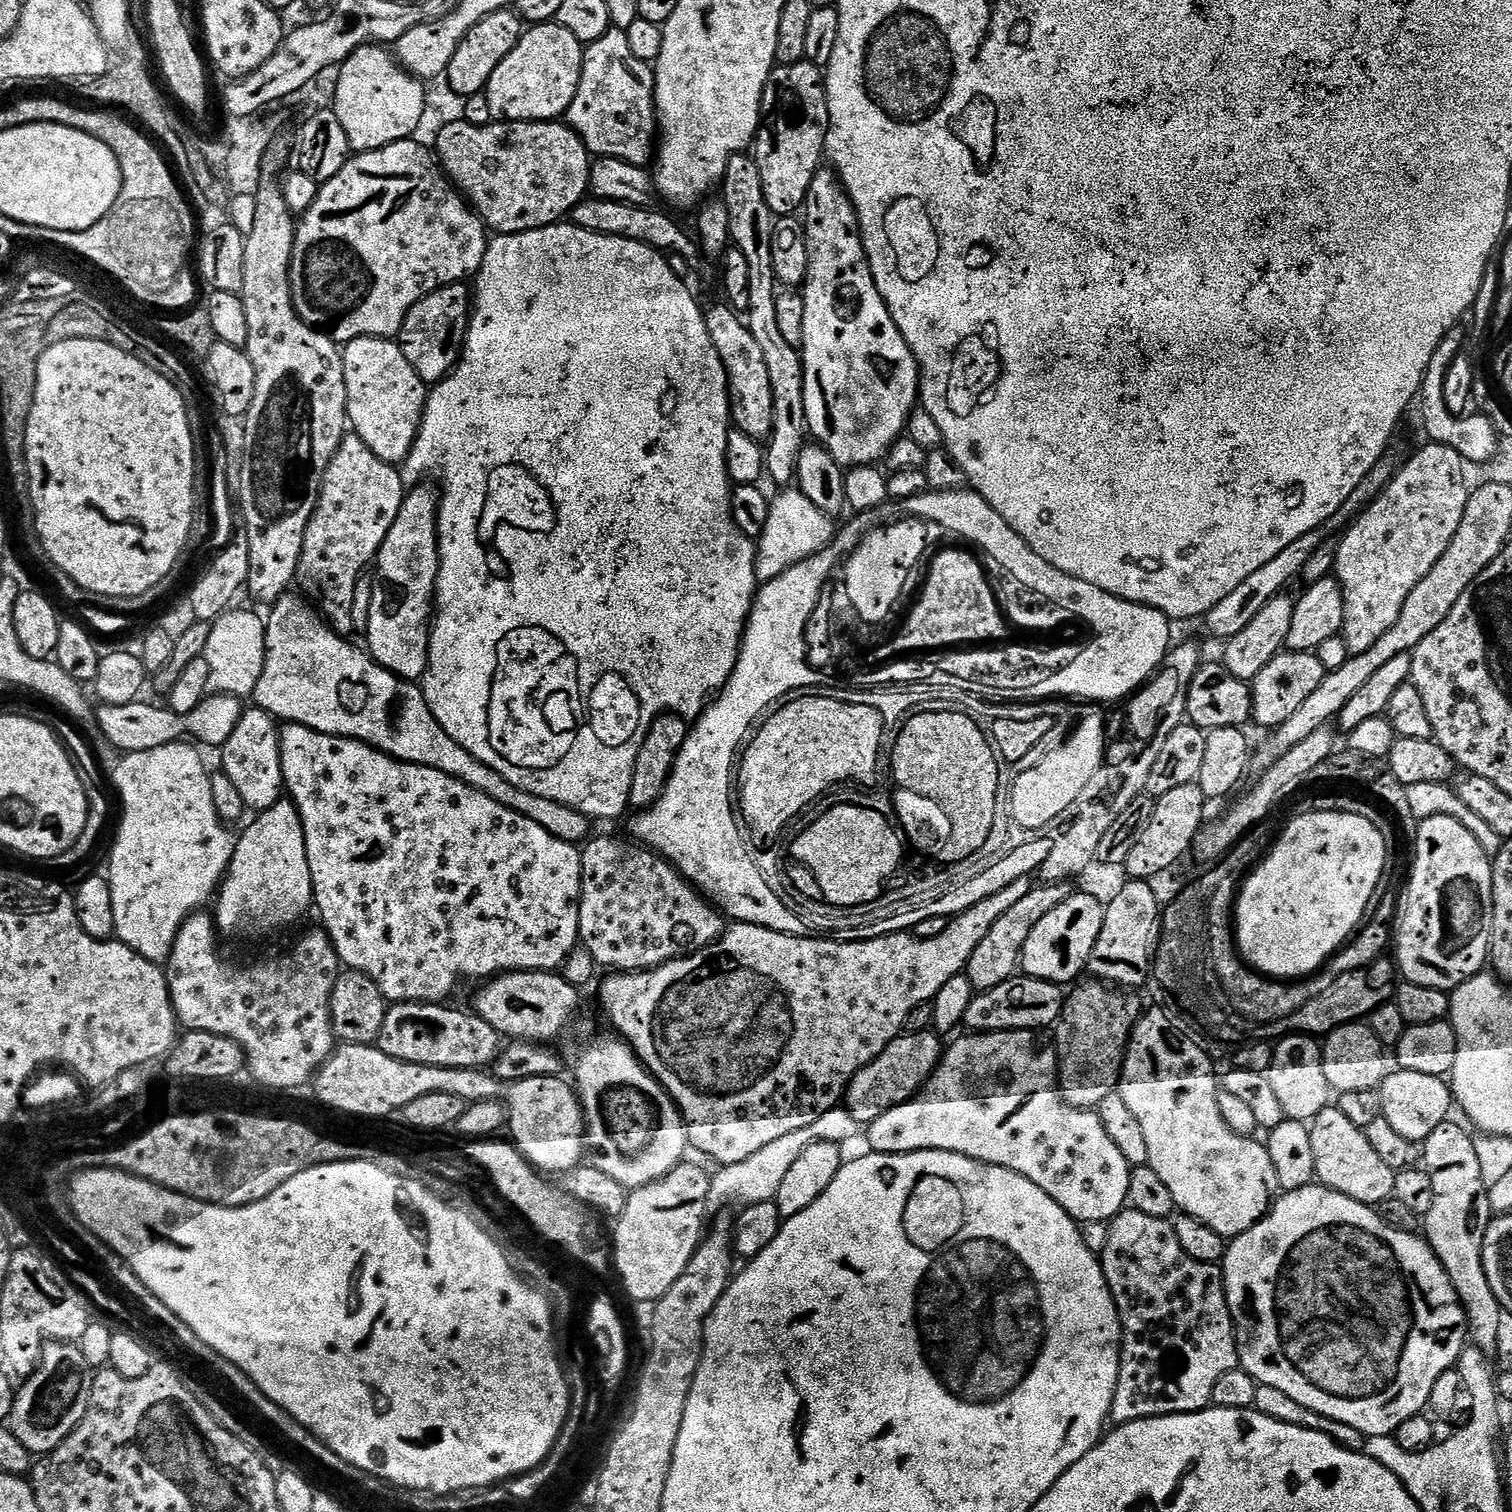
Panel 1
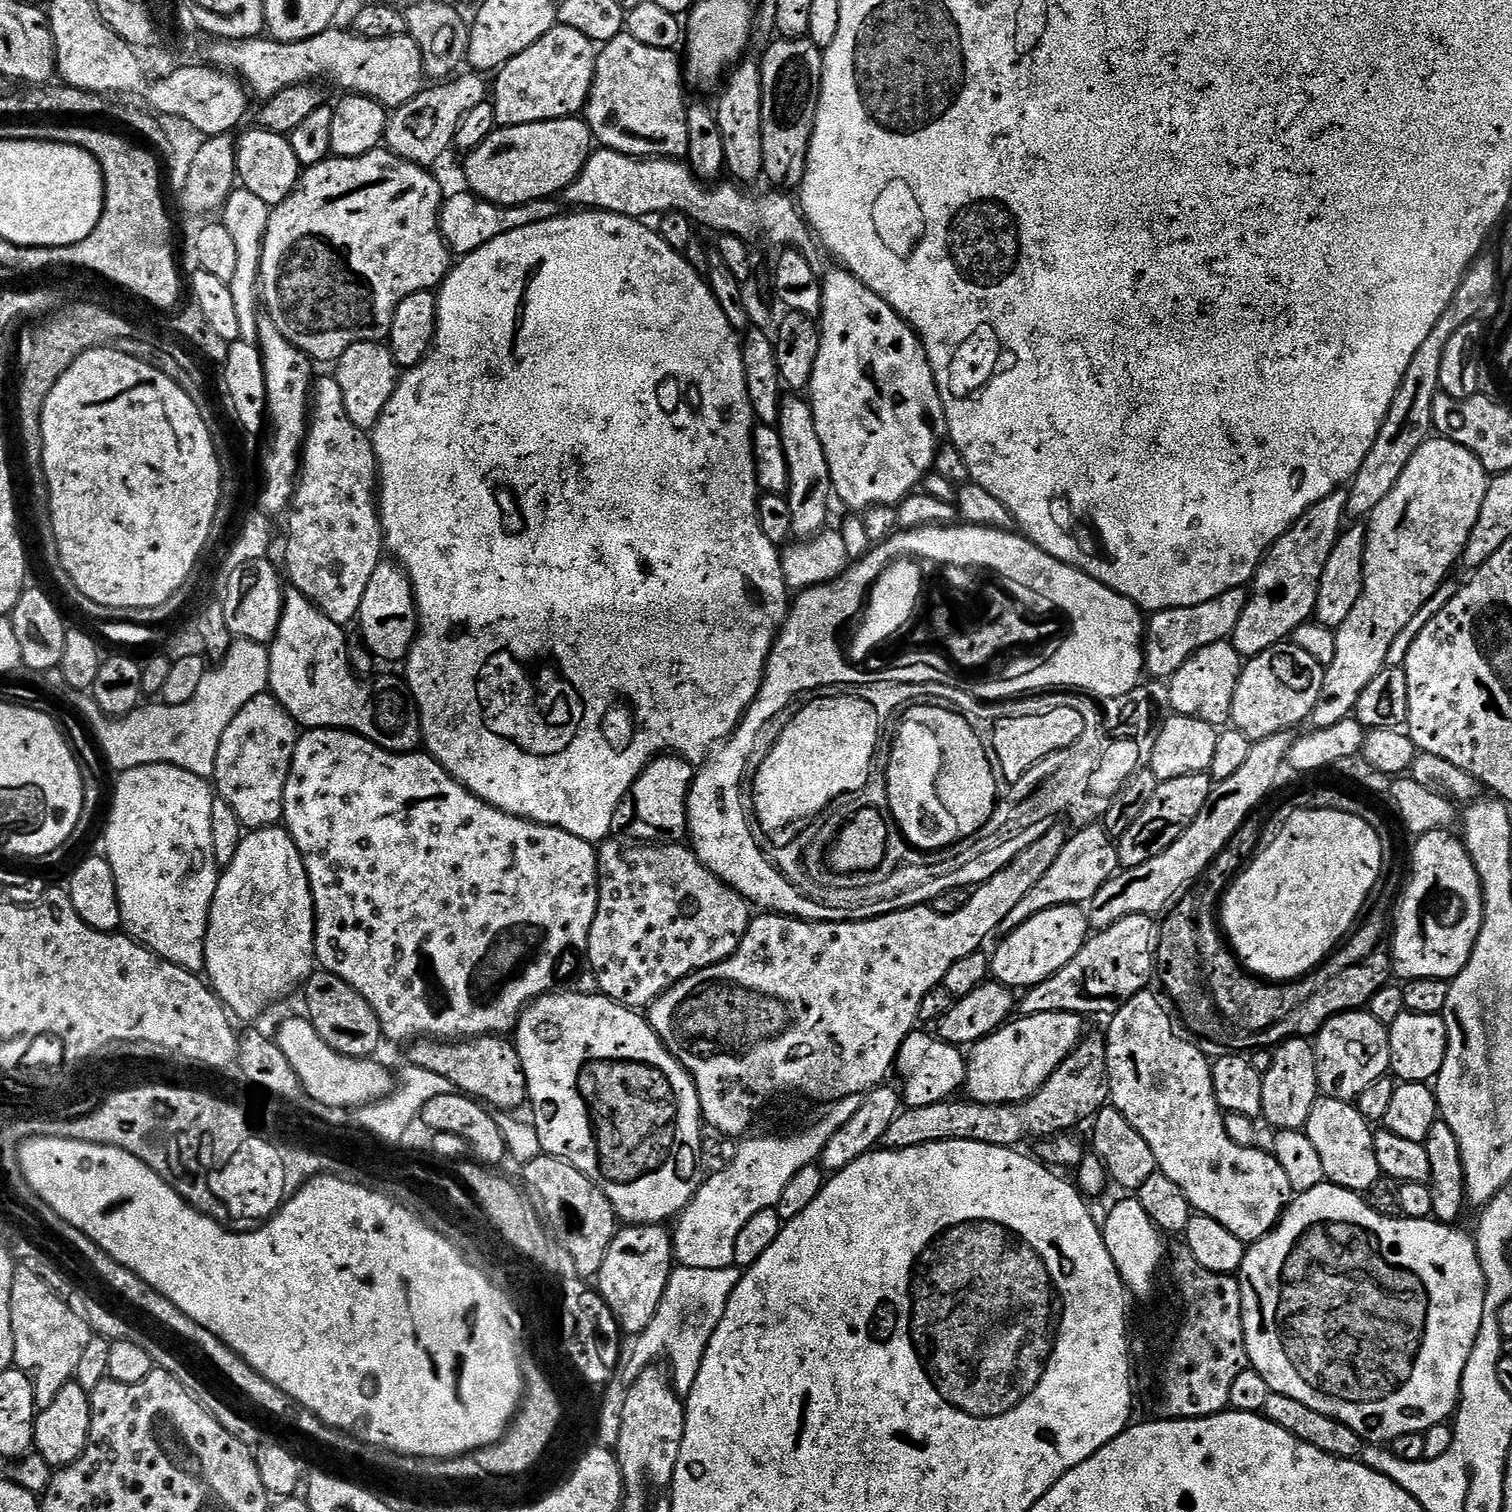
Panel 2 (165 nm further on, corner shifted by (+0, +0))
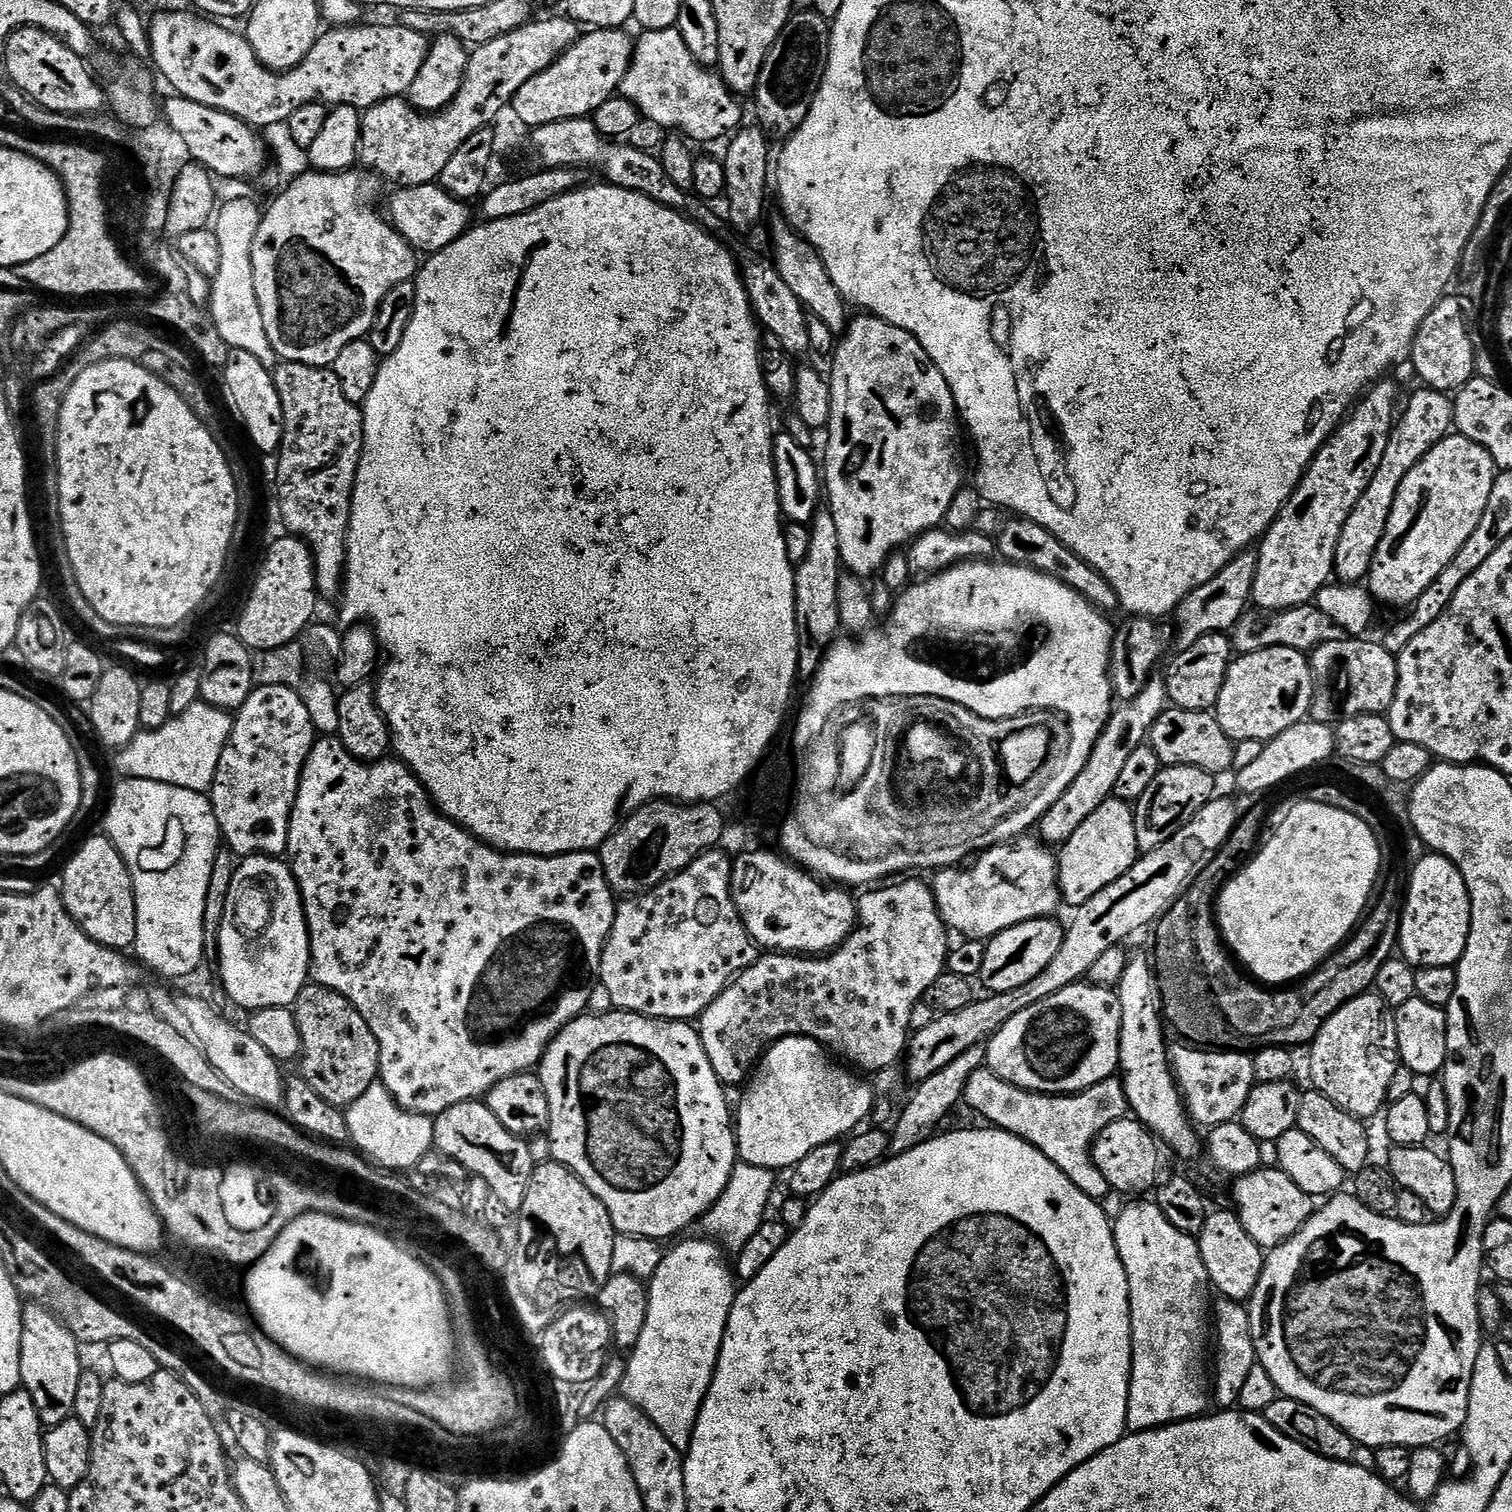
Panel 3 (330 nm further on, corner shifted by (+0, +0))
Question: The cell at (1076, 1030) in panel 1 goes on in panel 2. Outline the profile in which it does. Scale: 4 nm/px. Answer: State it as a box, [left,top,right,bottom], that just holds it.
[882,1035,1112,1152]

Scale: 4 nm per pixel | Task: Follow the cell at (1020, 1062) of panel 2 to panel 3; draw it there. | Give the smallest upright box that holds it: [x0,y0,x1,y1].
[986,982,1120,1094]

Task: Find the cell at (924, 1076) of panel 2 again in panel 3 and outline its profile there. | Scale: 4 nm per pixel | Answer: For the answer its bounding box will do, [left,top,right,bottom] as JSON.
[963,1066,1129,1202]

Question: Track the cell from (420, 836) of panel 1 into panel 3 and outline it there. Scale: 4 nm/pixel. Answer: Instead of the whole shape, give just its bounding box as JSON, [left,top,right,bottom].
[287,738,617,1118]

